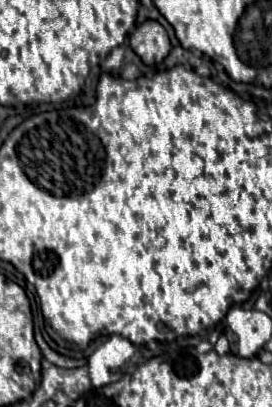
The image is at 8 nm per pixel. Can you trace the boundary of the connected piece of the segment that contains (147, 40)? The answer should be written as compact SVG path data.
M146 21L130 33L130 47L144 65L158 65L170 53L170 39L158 21Z

